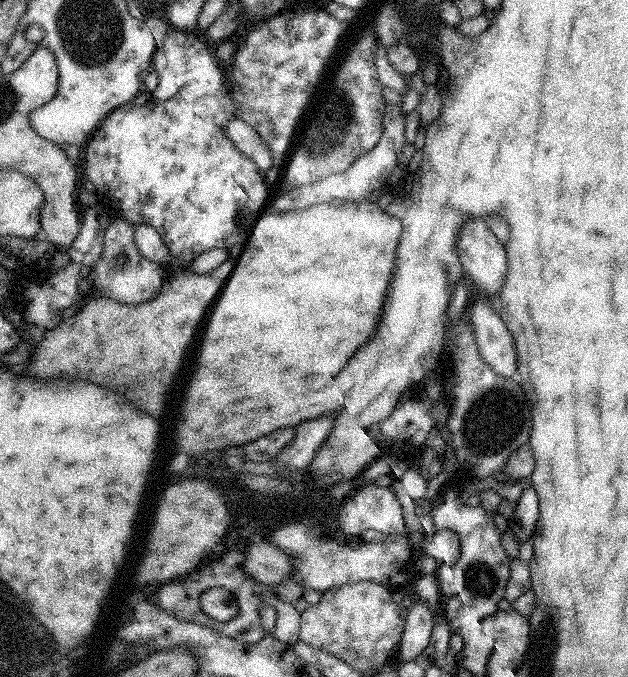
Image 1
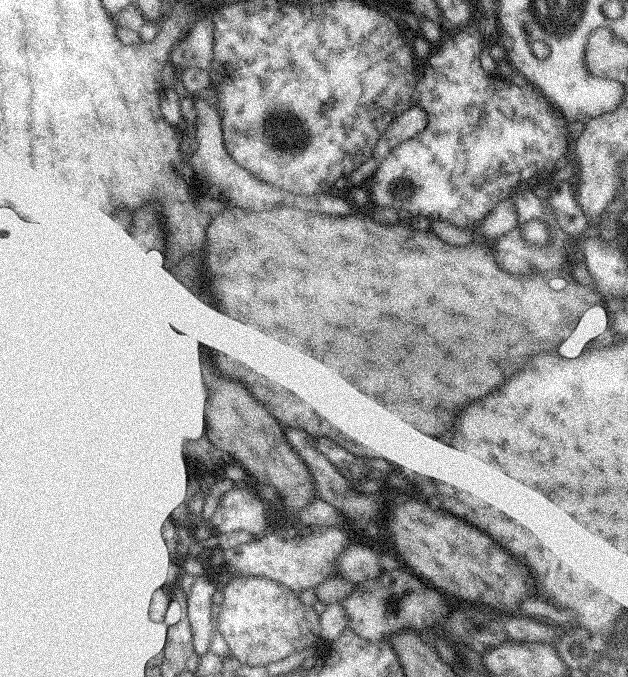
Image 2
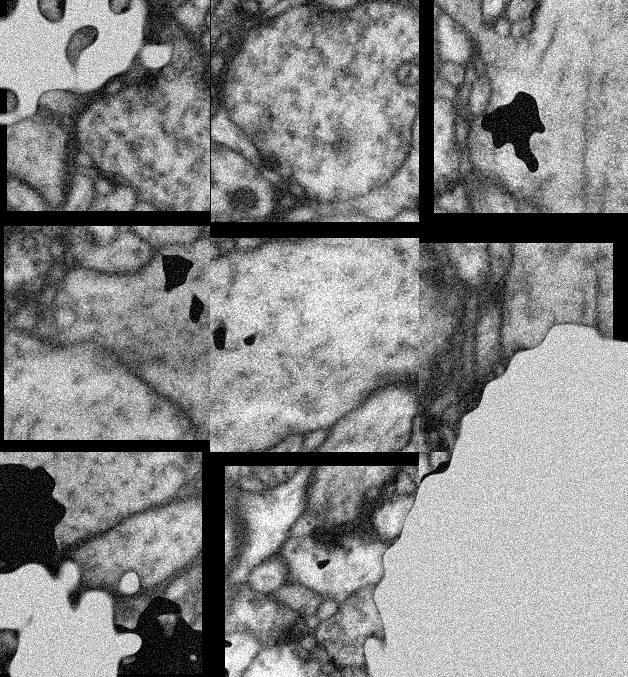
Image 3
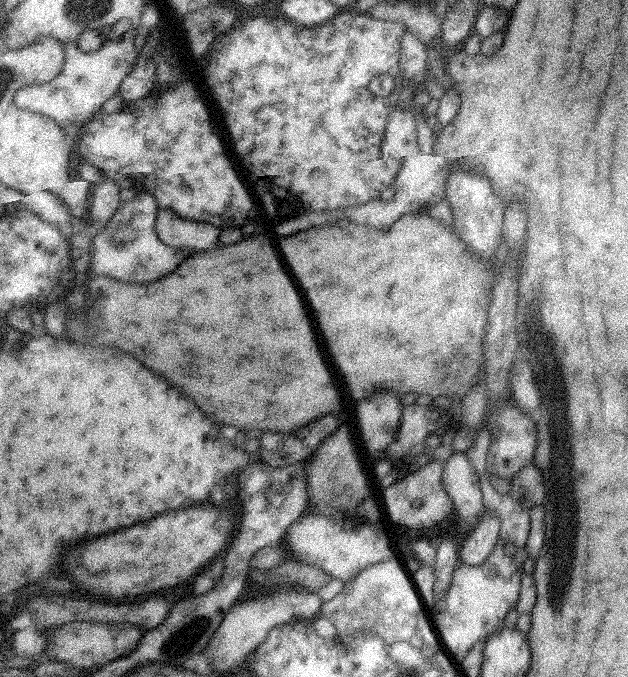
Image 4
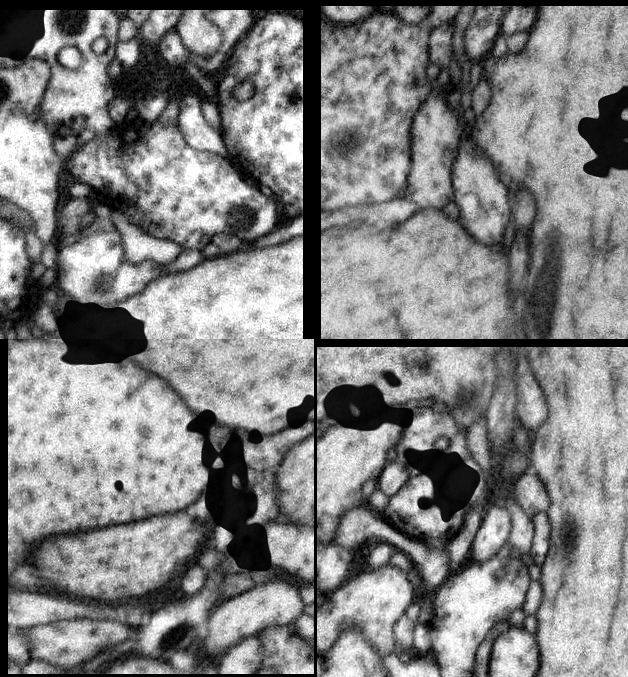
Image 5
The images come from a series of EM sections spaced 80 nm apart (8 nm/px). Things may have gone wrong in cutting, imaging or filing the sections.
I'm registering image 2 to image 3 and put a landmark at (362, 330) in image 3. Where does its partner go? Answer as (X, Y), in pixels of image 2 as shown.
(275, 305)

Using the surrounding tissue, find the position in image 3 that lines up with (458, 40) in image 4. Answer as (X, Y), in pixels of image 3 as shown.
(492, 21)

